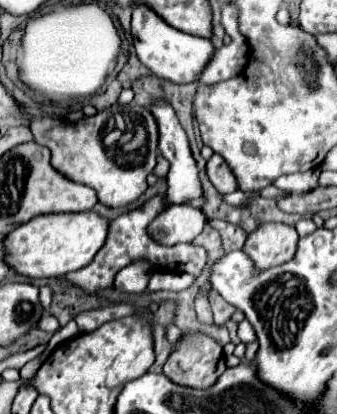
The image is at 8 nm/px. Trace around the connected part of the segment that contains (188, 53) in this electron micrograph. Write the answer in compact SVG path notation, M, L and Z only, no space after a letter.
M136 6L132 12L132 40L134 40L134 48L136 48L136 56L138 60L156 76L172 80L174 84L182 84L182 82L196 82L198 80L198 72L204 68L206 60L210 60L212 56L212 44L206 38L198 38L198 36L190 36L184 34L176 28L172 28L170 24L166 24L162 18L156 16L156 12L152 12L146 6Z

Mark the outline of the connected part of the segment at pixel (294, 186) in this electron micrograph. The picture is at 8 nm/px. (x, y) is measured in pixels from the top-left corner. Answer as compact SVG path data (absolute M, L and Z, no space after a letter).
M312 168L308 172L302 172L302 174L288 174L288 176L280 176L274 186L286 190L286 192L292 192L292 194L302 194L302 192L310 192L312 188L316 188L318 184L318 174L320 174L320 168Z

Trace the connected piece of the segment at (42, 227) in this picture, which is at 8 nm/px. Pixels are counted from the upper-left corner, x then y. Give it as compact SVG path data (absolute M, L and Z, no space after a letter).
M94 212L78 214L46 214L18 226L2 240L4 264L18 276L48 280L76 272L90 264L98 248L102 248L108 232L108 222Z

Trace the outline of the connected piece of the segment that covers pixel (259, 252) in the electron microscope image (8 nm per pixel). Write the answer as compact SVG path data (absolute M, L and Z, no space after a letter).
M266 222L248 234L244 248L258 268L272 268L284 264L294 256L298 232L290 224Z

